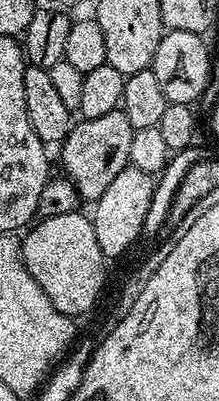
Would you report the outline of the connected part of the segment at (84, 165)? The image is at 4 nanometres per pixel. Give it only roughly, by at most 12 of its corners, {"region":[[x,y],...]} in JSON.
{"region":[[119,108],[77,120],[59,146],[63,176],[94,203],[128,168]]}

